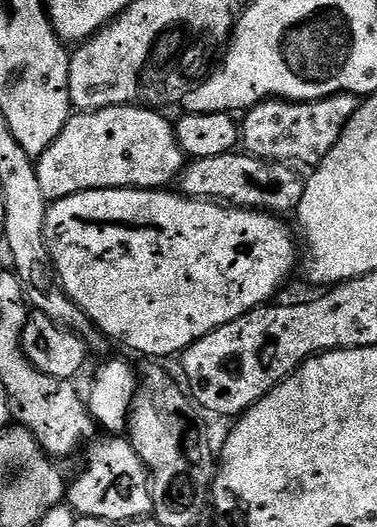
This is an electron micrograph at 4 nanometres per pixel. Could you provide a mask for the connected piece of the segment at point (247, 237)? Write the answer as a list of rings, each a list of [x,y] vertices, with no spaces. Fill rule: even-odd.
[[[100,188],[71,194],[62,200],[52,201],[48,205],[45,218],[44,242],[48,259],[57,267],[57,276],[61,279],[60,287],[66,296],[77,305],[84,316],[93,323],[102,337],[118,340],[126,344],[133,352],[145,358],[173,356],[190,348],[199,338],[211,334],[216,328],[222,328],[240,316],[246,316],[254,308],[270,303],[269,300],[289,280],[289,275],[297,268],[297,244],[289,233],[280,215],[256,208],[239,208],[215,200],[195,200],[180,191],[158,190],[156,188]]]

